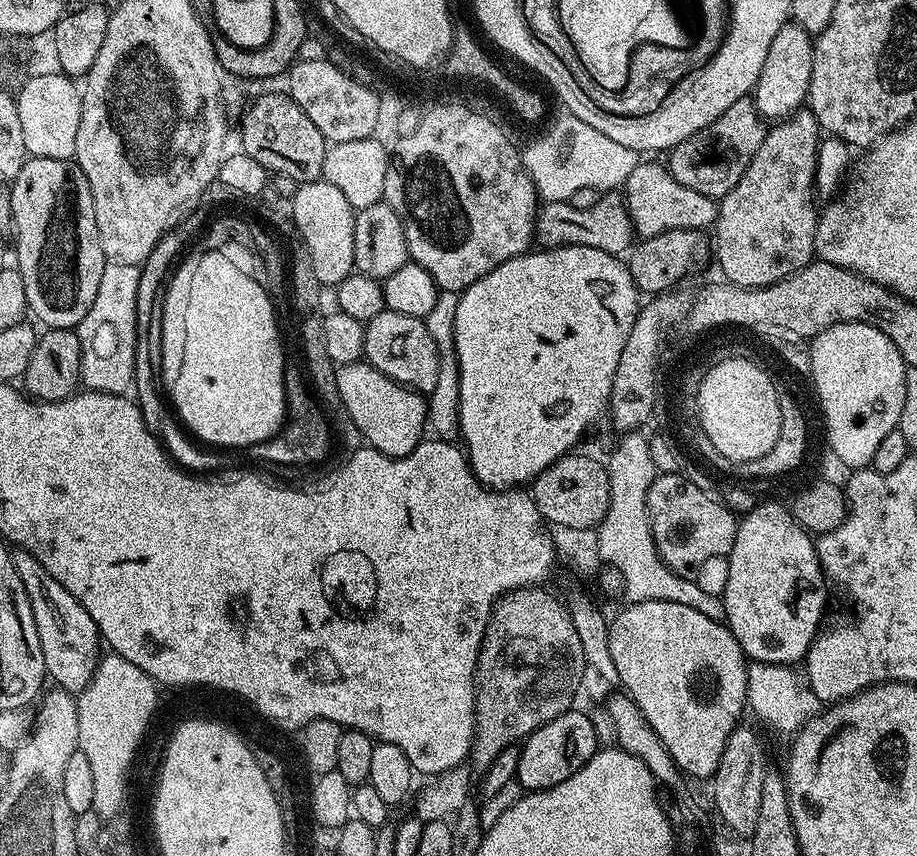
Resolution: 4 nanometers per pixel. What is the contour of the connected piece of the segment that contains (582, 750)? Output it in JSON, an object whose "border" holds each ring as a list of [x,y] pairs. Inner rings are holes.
{"border":[[[575,710],[564,712],[552,722],[534,730],[519,745],[516,779],[519,780],[521,789],[541,792],[550,786],[558,786],[558,782],[566,782],[566,778],[570,778],[598,751],[596,736],[598,730],[590,718]]]}

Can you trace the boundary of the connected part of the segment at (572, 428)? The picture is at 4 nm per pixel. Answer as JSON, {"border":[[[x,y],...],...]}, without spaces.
{"border":[[[573,244],[536,251],[510,258],[478,278],[460,293],[458,310],[454,310],[454,346],[460,367],[458,436],[464,439],[475,479],[489,490],[531,485],[542,470],[569,455],[588,427],[608,412],[618,357],[642,307],[642,293],[620,256]]]}

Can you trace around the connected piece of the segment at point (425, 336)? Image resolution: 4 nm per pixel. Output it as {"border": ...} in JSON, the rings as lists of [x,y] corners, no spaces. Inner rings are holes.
{"border":[[[385,311],[378,314],[378,318],[370,318],[364,325],[364,354],[363,359],[372,364],[386,378],[398,382],[407,388],[413,388],[415,392],[427,394],[434,390],[438,382],[438,346],[434,338],[430,338],[430,330],[424,325],[423,320],[414,318],[410,314],[398,314],[397,312]]]}

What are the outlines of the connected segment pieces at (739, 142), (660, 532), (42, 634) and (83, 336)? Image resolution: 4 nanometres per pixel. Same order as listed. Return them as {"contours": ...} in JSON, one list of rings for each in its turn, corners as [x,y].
{"contours":[[[[751,95],[738,98],[730,110],[718,114],[710,126],[698,130],[690,138],[675,144],[667,153],[666,167],[668,173],[682,186],[690,186],[690,190],[698,190],[698,194],[706,194],[719,198],[730,194],[734,186],[738,186],[738,178],[746,174],[746,166],[750,166],[750,158],[758,154],[758,146],[762,146],[762,138],[766,131],[766,121],[756,108],[756,101]]],[[[680,472],[658,474],[650,486],[648,513],[652,537],[662,562],[679,576],[691,577],[707,560],[715,556],[727,557],[734,546],[737,513],[730,511],[723,501],[713,498],[703,487],[686,482]]],[[[13,551],[12,565],[26,590],[26,598],[34,614],[34,626],[38,630],[38,646],[42,646],[42,662],[47,679],[65,692],[83,692],[94,678],[94,670],[100,665],[102,655],[100,631],[94,618],[86,614],[86,606],[82,606],[82,602],[78,602],[78,598],[74,598],[74,594],[70,594],[70,590],[66,590],[58,578],[54,578],[54,574],[46,571],[34,554]]],[[[108,262],[104,265],[102,282],[98,282],[98,294],[86,318],[82,318],[82,322],[75,329],[82,354],[80,379],[85,389],[124,394],[133,387],[139,277],[139,264]]]]}

